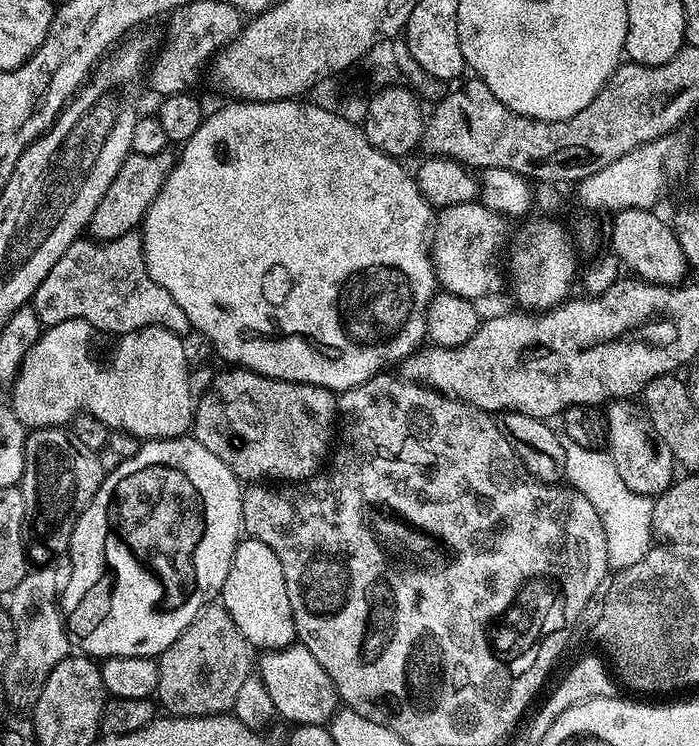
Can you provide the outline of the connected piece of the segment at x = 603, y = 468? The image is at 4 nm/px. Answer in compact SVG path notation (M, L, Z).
M564 440L564 480L571 487L577 488L586 498L586 502L590 502L590 506L594 506L606 536L609 569L619 570L634 566L634 562L642 562L642 558L654 544L653 497L634 494L634 490L630 490L630 486L622 482L607 451L578 446L578 442L569 440Z

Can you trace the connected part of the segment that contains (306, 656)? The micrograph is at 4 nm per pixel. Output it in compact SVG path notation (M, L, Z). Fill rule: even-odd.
M293 642L286 648L274 648L263 653L258 660L258 675L270 694L270 699L276 707L275 715L281 720L292 720L297 724L322 724L327 725L331 721L338 708L336 687L322 670L322 665L306 646L299 642Z

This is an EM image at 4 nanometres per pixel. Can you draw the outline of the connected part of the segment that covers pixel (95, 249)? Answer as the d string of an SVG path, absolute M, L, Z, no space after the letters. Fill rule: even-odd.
M135 231L113 240L84 239L76 239L66 254L54 262L50 274L42 278L42 286L33 294L30 307L41 325L84 320L97 333L123 334L150 326L177 334L189 331L186 310L150 278L144 261L144 241Z

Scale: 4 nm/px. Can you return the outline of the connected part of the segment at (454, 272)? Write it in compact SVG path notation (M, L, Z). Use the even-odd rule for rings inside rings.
M482 202L459 204L443 209L435 217L430 237L430 255L436 268L439 287L473 302L500 288L500 272L496 269L496 252L504 248L509 221L492 212Z

